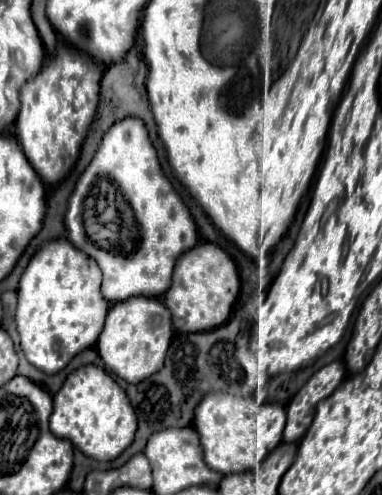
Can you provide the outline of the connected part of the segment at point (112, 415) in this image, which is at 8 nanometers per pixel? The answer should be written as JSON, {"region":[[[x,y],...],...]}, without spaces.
{"region":[[[85,365],[71,373],[53,397],[49,429],[55,437],[71,441],[83,455],[95,461],[115,461],[133,443],[137,417],[125,391],[105,373],[105,369]]]}

